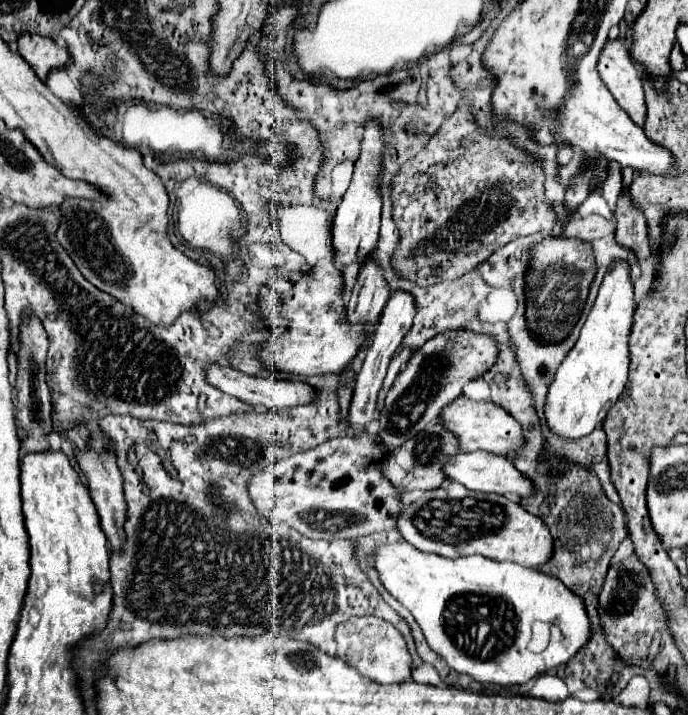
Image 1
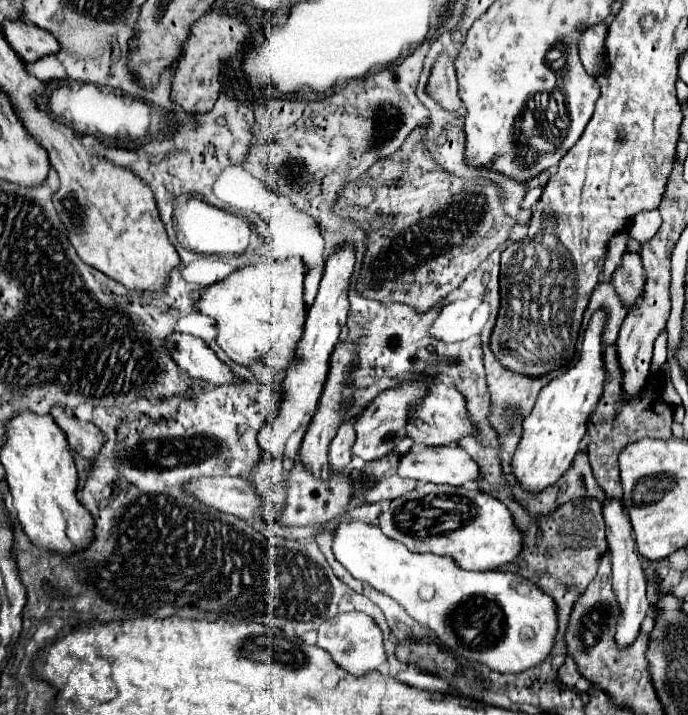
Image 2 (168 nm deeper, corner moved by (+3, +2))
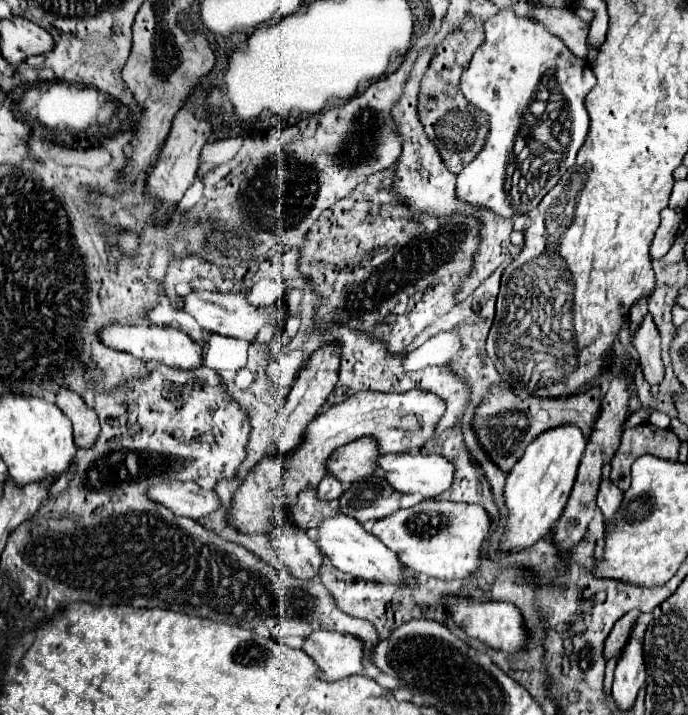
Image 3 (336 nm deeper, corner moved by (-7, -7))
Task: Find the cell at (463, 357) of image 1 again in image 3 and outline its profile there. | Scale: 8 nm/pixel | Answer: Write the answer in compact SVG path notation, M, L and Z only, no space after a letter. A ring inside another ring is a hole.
M372 436L366 440L354 440L338 448L328 460L328 472L334 474L340 482L350 484L362 480L374 472L374 460L378 460L378 444Z

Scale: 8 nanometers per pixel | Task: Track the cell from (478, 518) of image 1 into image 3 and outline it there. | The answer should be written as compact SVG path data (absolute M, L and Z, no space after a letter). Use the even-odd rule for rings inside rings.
M428 498L412 508L380 518L370 532L394 550L400 562L414 574L440 580L468 578L482 562L482 544L490 536L490 514L478 504Z

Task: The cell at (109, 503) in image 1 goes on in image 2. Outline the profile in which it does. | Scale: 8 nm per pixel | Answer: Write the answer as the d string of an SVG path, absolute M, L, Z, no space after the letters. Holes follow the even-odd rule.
M54 405L50 409L50 413L56 419L56 423L66 431L72 451L80 453L88 461L92 457L96 457L96 453L100 451L100 447L104 443L104 437L100 435L100 429L94 423L76 419L74 415L66 413L66 407L62 407L62 405Z

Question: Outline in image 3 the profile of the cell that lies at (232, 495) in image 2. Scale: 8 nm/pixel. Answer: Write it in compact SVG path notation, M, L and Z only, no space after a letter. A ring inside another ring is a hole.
M164 482L152 486L148 496L168 506L178 516L200 520L220 508L220 498L214 488L202 488L196 482Z

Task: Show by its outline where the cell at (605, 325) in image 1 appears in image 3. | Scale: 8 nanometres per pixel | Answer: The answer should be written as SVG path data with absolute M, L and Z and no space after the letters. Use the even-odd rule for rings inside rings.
M562 424L558 428L552 428L550 432L542 432L538 440L528 444L524 456L510 470L504 488L508 526L500 544L502 550L522 550L526 546L532 546L554 528L554 522L560 518L572 492L584 448L586 438L574 424Z

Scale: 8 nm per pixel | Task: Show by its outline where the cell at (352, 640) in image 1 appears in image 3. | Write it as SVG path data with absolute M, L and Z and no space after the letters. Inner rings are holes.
M320 630L308 636L302 650L316 660L324 680L342 680L364 670L364 644L356 636Z

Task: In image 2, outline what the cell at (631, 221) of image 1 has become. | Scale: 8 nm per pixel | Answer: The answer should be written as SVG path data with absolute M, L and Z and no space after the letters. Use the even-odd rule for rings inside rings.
M624 253L622 255L622 267L614 273L612 283L616 287L616 293L626 309L632 309L636 301L644 293L644 269L640 263L640 255L636 253Z

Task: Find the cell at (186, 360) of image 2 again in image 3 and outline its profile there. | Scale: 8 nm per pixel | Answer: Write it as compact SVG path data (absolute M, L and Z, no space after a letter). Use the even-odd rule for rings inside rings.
M148 322L134 324L134 326L112 324L104 330L100 330L98 336L106 346L128 352L146 362L160 362L160 364L166 364L172 368L182 368L182 370L194 370L194 368L202 366L202 346L198 342L194 342L190 336L186 336L184 332L180 332L178 328L156 326L156 324L148 324Z

